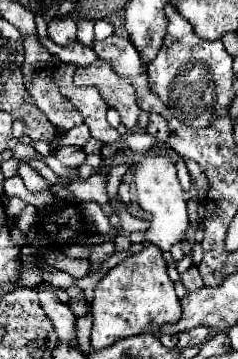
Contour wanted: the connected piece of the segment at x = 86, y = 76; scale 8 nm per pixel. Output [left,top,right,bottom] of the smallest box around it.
[75,59,141,129]

